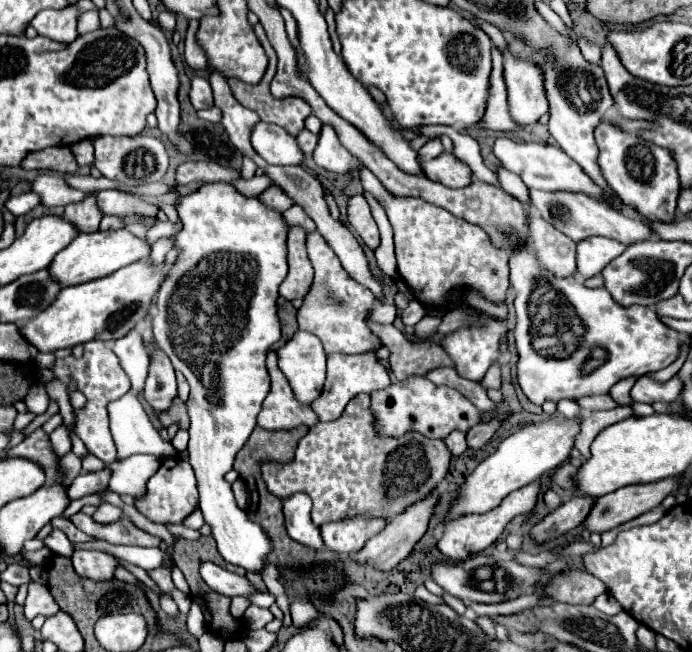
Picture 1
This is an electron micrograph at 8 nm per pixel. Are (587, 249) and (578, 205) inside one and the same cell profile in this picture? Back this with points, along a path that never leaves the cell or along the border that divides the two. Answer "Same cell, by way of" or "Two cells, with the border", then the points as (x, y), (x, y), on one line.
Two cells, with the border (577, 243), (581, 242), (582, 240), (587, 240), (592, 236), (601, 236), (612, 240), (617, 240), (617, 243), (625, 244), (626, 247)

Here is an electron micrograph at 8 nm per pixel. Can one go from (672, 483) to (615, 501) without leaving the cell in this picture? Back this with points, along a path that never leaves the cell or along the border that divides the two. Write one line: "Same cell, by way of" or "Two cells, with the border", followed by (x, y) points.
Same cell, by way of (657, 491)

